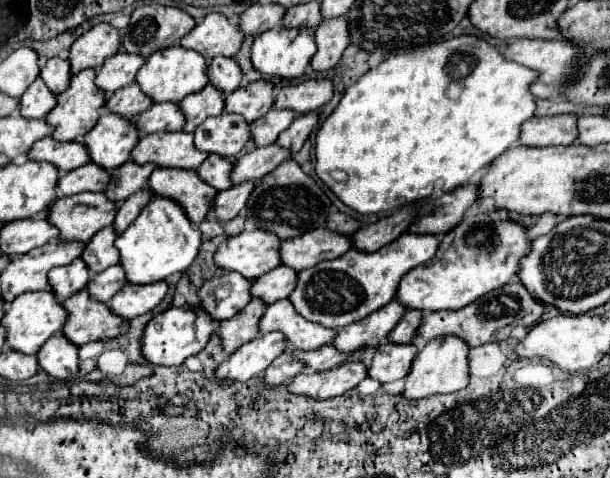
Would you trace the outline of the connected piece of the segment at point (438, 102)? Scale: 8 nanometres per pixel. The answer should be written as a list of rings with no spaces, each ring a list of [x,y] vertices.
[[[471,34],[449,38],[449,40],[437,42],[433,46],[421,46],[413,52],[393,54],[393,56],[385,58],[377,68],[371,68],[369,72],[365,72],[353,86],[349,86],[345,96],[341,98],[337,110],[321,124],[321,128],[317,132],[317,140],[315,140],[315,152],[317,152],[315,172],[335,192],[335,196],[343,204],[347,204],[349,208],[353,208],[359,214],[377,214],[377,212],[391,210],[395,206],[403,206],[403,204],[427,198],[427,196],[431,196],[435,186],[437,186],[437,190],[451,192],[451,190],[459,188],[461,184],[465,184],[481,166],[491,164],[497,156],[501,156],[509,146],[513,146],[519,140],[521,124],[525,120],[529,120],[537,108],[535,96],[531,96],[531,92],[529,92],[529,86],[537,78],[539,78],[539,72],[525,68],[517,62],[505,60],[505,56],[493,44],[489,44],[485,38],[471,36]]]

